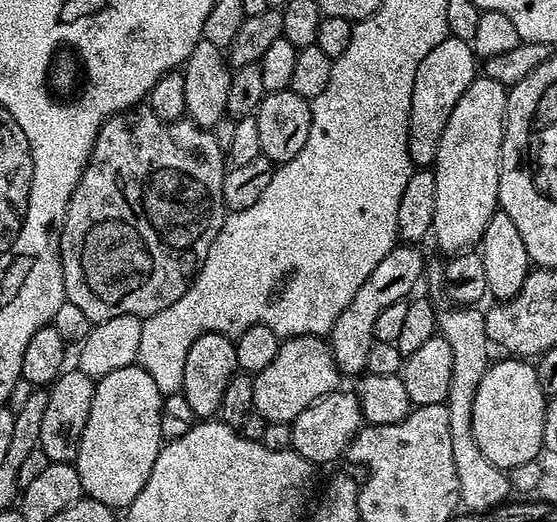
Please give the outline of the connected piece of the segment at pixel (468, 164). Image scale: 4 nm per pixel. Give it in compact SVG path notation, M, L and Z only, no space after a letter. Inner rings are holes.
M478 74L460 94L460 102L444 126L438 153L432 165L436 202L432 239L446 251L457 254L481 241L489 220L499 211L498 183L502 169L502 133L506 130L508 89L492 78Z

